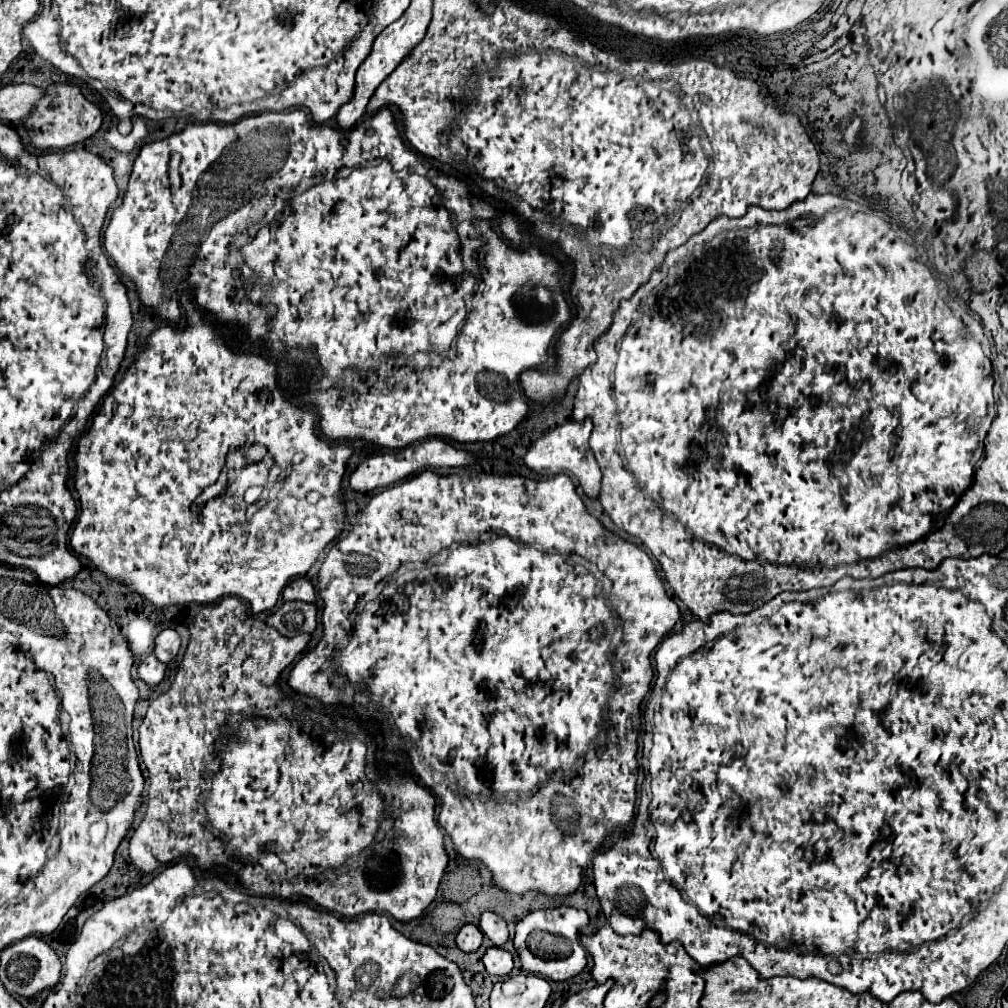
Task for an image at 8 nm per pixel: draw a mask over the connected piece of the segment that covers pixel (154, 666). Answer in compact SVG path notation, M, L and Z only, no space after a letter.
M153 654L145 660L145 662L141 662L139 664L139 668L137 668L137 672L139 672L139 676L147 682L147 684L159 684L161 680L163 680L163 676L165 676L165 664L163 662L159 662Z

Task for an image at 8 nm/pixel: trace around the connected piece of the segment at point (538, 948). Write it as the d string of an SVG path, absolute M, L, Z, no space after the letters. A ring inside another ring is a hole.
M557 906L557 908L535 910L527 914L523 920L517 922L515 938L513 938L523 970L531 974L547 976L555 982L563 982L567 978L577 976L587 964L587 956L579 938L581 928L585 928L587 924L589 924L587 912L571 906Z

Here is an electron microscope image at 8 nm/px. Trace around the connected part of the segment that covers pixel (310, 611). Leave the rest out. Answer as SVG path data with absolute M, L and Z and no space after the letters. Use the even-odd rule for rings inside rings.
M285 602L275 614L267 620L269 626L275 626L283 636L297 636L297 634L311 634L317 628L317 604L305 602Z

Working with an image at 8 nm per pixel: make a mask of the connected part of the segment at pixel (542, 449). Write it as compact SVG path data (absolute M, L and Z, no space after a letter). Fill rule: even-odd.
M585 418L583 422L565 422L561 426L557 426L555 430L551 430L549 434L545 434L543 438L539 438L533 448L523 456L523 464L537 472L539 476L555 476L555 474L573 474L579 478L581 486L583 486L583 492L589 496L589 498L597 498L599 494L599 484L601 484L601 472L597 468L597 462L591 454L591 448L589 448L589 436L593 432L593 420L591 418Z

